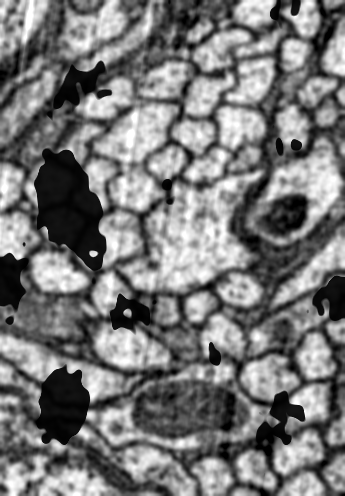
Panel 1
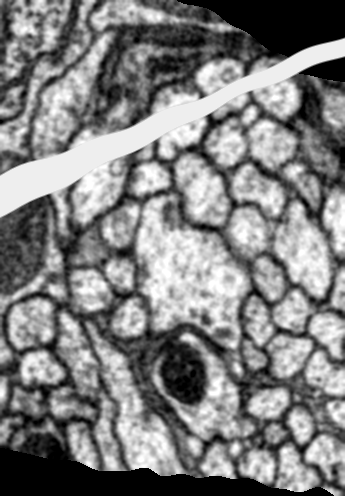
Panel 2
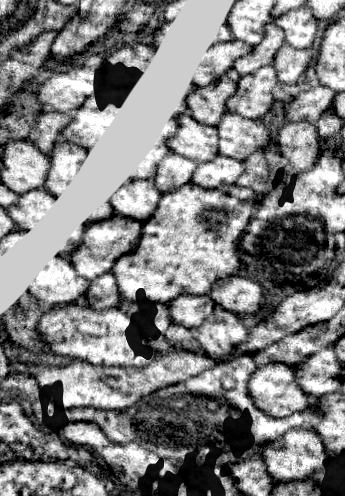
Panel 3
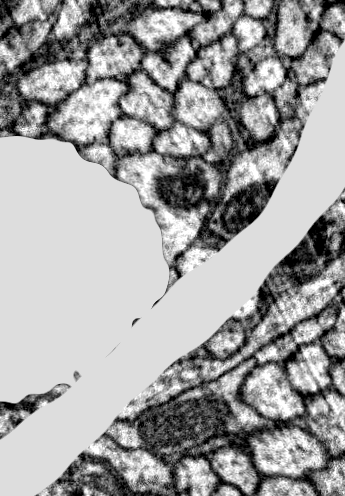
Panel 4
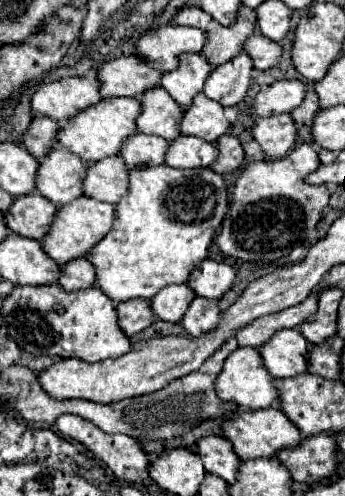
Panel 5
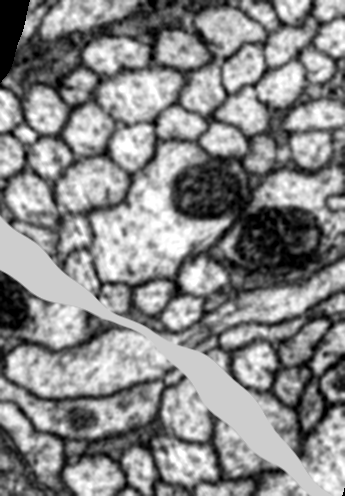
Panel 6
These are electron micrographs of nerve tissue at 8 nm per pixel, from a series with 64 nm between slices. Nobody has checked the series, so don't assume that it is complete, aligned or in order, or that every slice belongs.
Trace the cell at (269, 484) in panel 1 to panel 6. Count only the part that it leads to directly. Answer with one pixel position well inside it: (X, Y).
(138, 464)

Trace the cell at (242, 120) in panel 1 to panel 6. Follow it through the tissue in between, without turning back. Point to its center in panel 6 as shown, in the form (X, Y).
(245, 111)

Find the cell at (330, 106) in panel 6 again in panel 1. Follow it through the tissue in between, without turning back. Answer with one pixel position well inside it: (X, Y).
(309, 94)

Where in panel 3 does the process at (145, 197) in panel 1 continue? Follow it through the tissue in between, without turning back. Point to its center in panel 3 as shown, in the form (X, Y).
(137, 200)

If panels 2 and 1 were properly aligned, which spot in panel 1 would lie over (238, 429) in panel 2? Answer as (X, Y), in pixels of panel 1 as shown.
(320, 154)

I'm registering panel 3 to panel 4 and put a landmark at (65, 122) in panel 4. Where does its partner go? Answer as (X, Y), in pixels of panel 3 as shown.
(72, 129)

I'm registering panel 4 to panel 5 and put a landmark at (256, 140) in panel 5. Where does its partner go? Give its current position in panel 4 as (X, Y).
(240, 125)

